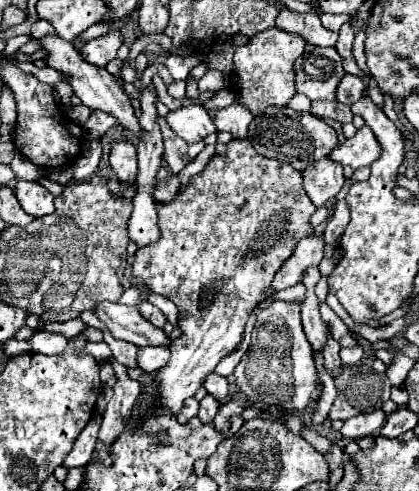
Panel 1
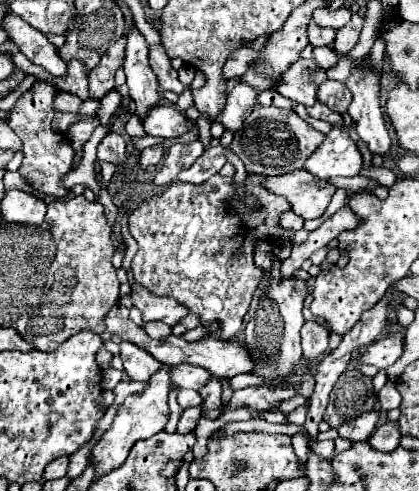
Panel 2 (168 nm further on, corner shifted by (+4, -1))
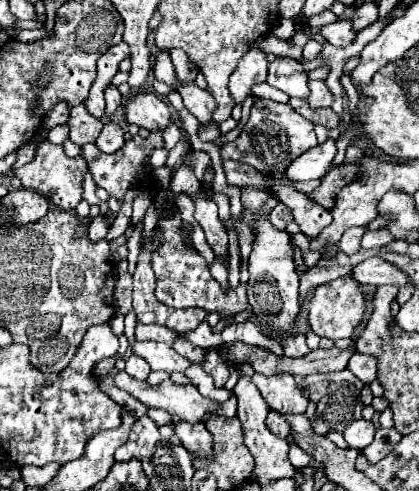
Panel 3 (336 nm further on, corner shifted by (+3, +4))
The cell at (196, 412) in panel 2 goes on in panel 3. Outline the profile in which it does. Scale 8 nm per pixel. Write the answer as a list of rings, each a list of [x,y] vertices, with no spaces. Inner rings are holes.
[[[179,422],[179,424],[175,424],[175,436],[193,454],[193,458],[197,458],[197,460],[213,458],[213,438],[203,422],[197,422],[197,424]]]

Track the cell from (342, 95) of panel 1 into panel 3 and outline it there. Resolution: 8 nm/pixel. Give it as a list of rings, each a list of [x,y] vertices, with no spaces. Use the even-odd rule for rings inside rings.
[[[315,80],[315,82],[309,82],[309,96],[307,96],[307,102],[309,102],[311,108],[331,106],[333,94],[329,92],[329,88],[325,86],[323,80]]]

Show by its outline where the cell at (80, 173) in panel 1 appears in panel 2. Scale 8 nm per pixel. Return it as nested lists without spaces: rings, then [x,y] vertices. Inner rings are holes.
[[[116,89],[110,91],[110,93],[102,99],[102,107],[100,107],[100,111],[98,111],[98,115],[100,115],[100,125],[102,125],[102,127],[108,127],[110,117],[112,117],[114,109],[120,105],[122,99],[122,95],[120,95]]]

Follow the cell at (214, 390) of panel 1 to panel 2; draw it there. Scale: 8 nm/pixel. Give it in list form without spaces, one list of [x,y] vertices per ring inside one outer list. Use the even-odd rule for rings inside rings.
[[[182,363],[182,365],[176,365],[172,369],[172,379],[182,389],[200,391],[212,379],[212,375],[210,375],[210,371],[206,371],[202,367],[194,367],[194,365]]]

